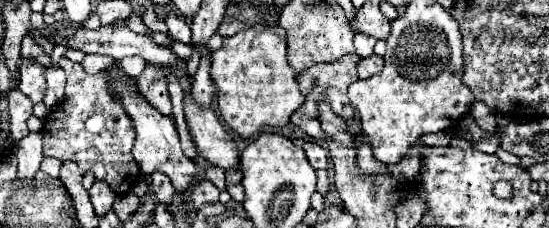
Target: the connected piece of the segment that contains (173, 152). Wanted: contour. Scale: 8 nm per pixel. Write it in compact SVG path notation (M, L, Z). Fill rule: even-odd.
M112 63L106 69L106 75L108 75L108 87L112 91L112 97L120 99L124 111L134 121L136 143L134 143L134 151L132 153L134 153L134 159L140 165L142 173L144 175L152 175L152 173L160 171L160 173L164 173L172 181L172 187L176 189L176 193L184 193L190 187L190 183L192 183L192 175L198 173L198 165L194 161L190 161L190 159L184 157L184 153L180 149L180 139L178 139L174 121L168 119L168 117L164 117L158 109L154 109L140 95L140 91L136 89L136 83L122 83L122 79L132 79L132 77L128 77L116 63Z

